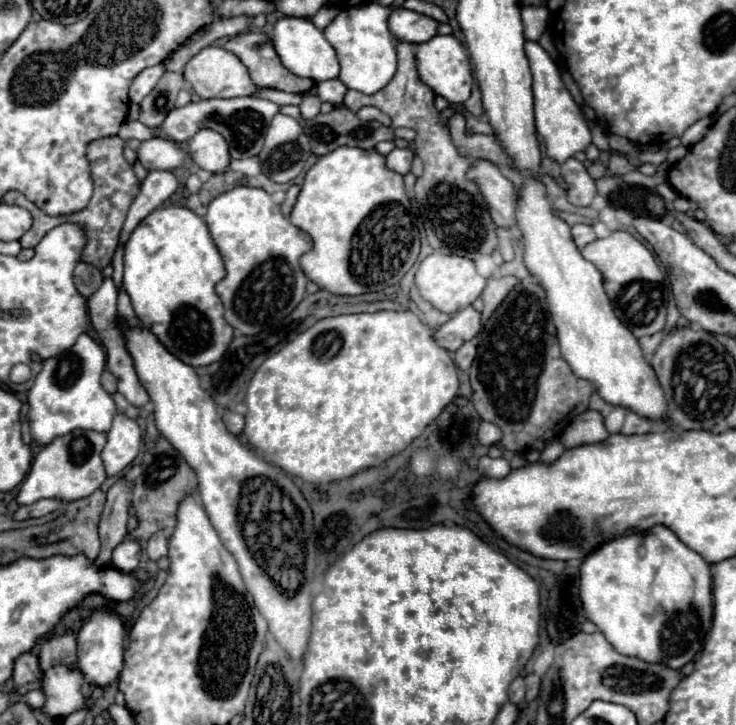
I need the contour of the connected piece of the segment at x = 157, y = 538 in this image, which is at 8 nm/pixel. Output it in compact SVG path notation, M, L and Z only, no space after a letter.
M156 532L156 534L148 540L146 552L148 552L150 560L154 560L154 562L160 560L162 556L166 556L166 552L168 552L168 540L166 540L164 532Z

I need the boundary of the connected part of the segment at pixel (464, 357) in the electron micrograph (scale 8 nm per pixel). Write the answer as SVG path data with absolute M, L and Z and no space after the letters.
M464 342L454 354L454 362L460 370L468 370L472 366L474 358L476 358L476 346L472 342Z

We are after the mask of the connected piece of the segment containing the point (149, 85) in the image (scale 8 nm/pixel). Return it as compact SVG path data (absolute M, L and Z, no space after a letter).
M158 64L158 66L152 66L152 68L142 70L142 72L134 78L134 82L132 82L132 86L130 86L130 100L136 102L136 104L140 104L140 102L144 100L144 96L148 96L148 92L152 92L152 88L158 84L158 80L160 80L164 74L166 74L164 64Z

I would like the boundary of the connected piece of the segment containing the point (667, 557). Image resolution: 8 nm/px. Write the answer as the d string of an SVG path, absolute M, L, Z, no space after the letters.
M652 526L650 530L640 530L640 532L634 532L634 534L626 534L626 536L608 540L600 548L596 548L592 554L588 554L582 562L582 566L580 566L580 600L584 604L584 612L586 612L588 620L592 620L596 624L596 628L600 632L604 632L606 640L616 648L616 652L626 654L626 656L636 656L636 658L642 658L646 662L662 662L670 668L682 668L704 646L704 638L708 634L708 628L712 626L712 590L710 590L710 586L712 586L710 564L700 554L696 554L694 550L684 546L678 540L678 536L666 526Z

